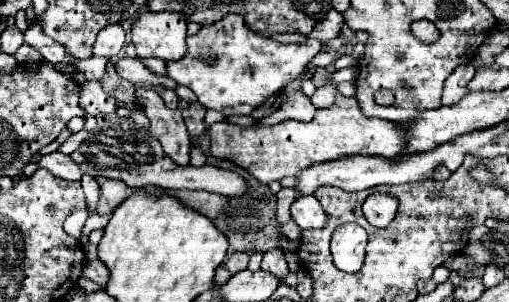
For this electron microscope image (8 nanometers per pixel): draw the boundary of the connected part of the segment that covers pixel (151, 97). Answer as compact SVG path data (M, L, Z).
M136 90L144 104L144 114L150 118L150 134L160 140L164 152L178 164L190 164L190 136L182 122L180 108L170 110L158 98L156 90Z

